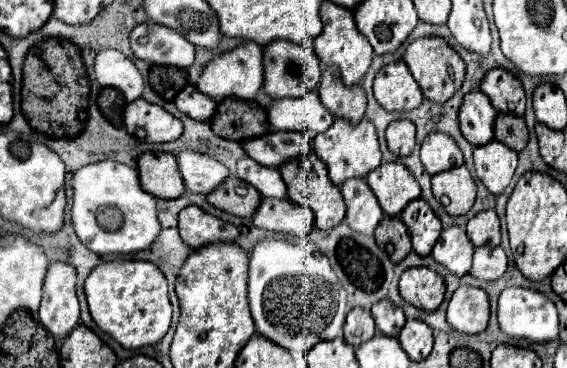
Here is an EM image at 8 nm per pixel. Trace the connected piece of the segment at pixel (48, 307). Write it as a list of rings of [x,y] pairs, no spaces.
[[[56,262],[48,266],[38,320],[54,336],[56,344],[60,344],[80,324],[76,270],[72,266]]]

